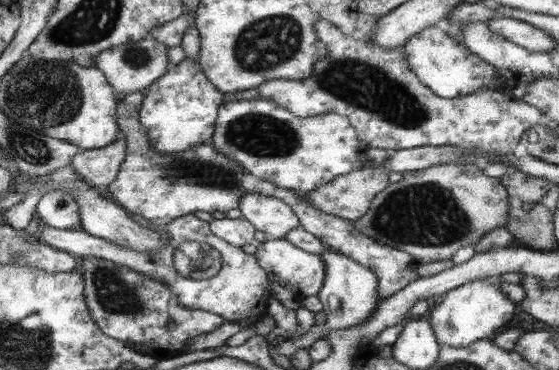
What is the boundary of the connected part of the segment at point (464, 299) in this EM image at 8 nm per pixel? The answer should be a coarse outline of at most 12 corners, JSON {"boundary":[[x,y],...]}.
{"boundary":[[496,278],[446,294],[431,312],[441,346],[493,339],[516,316]]}

